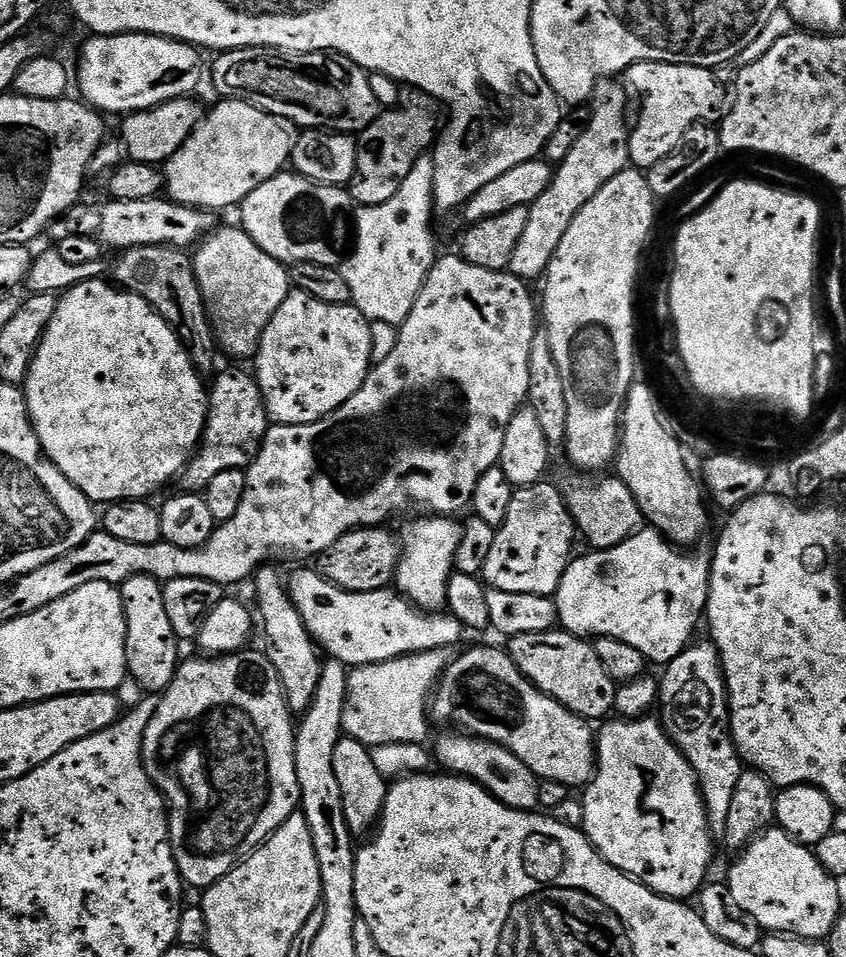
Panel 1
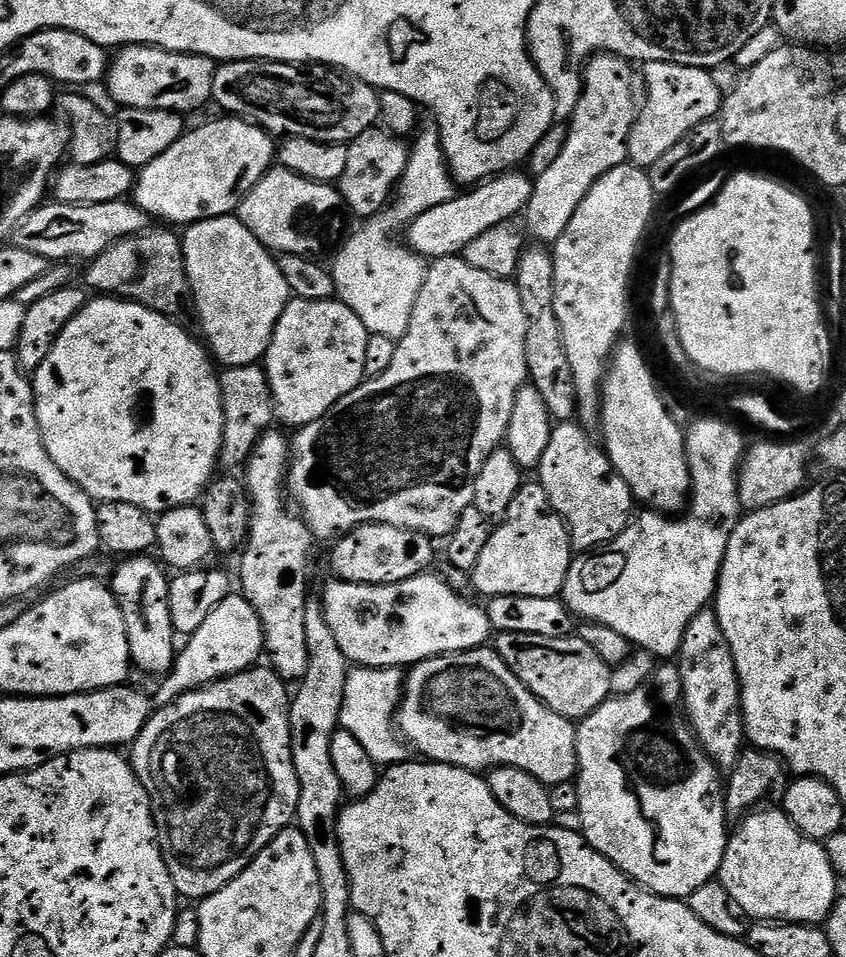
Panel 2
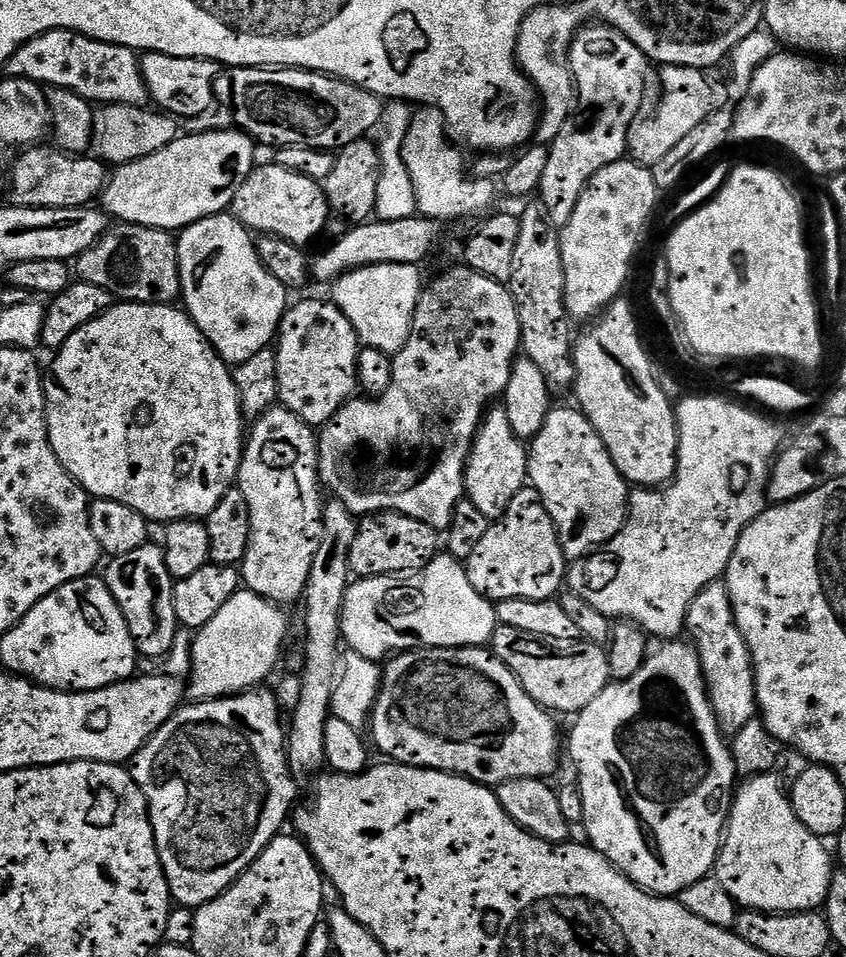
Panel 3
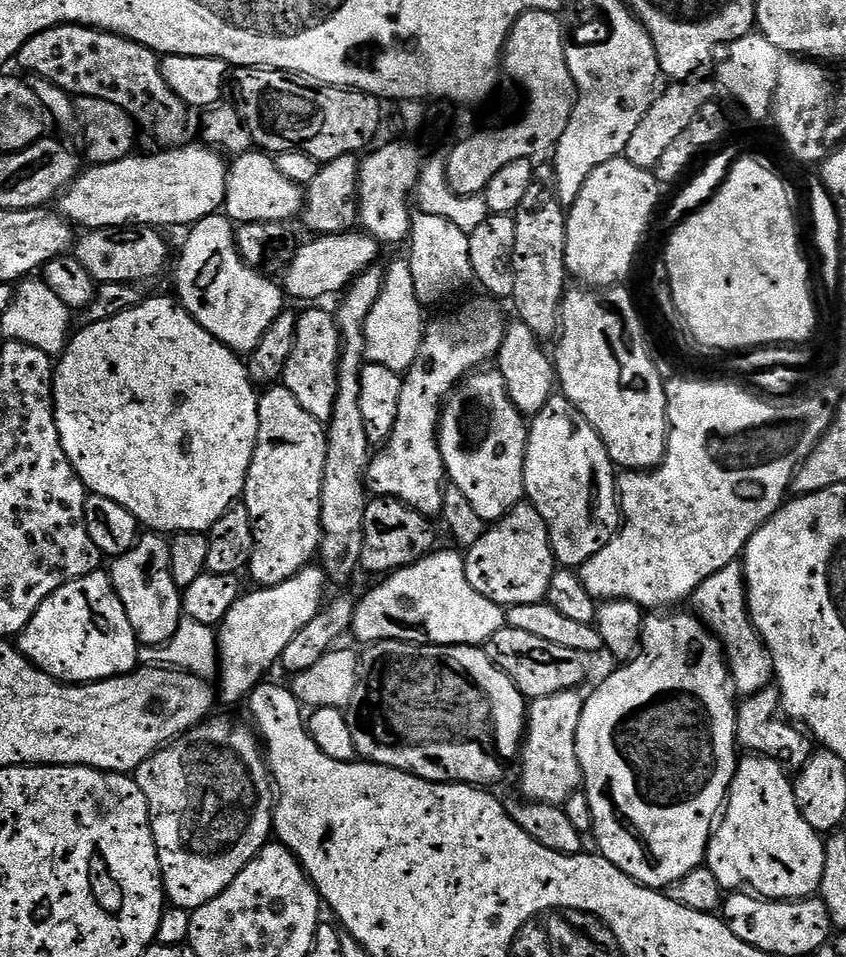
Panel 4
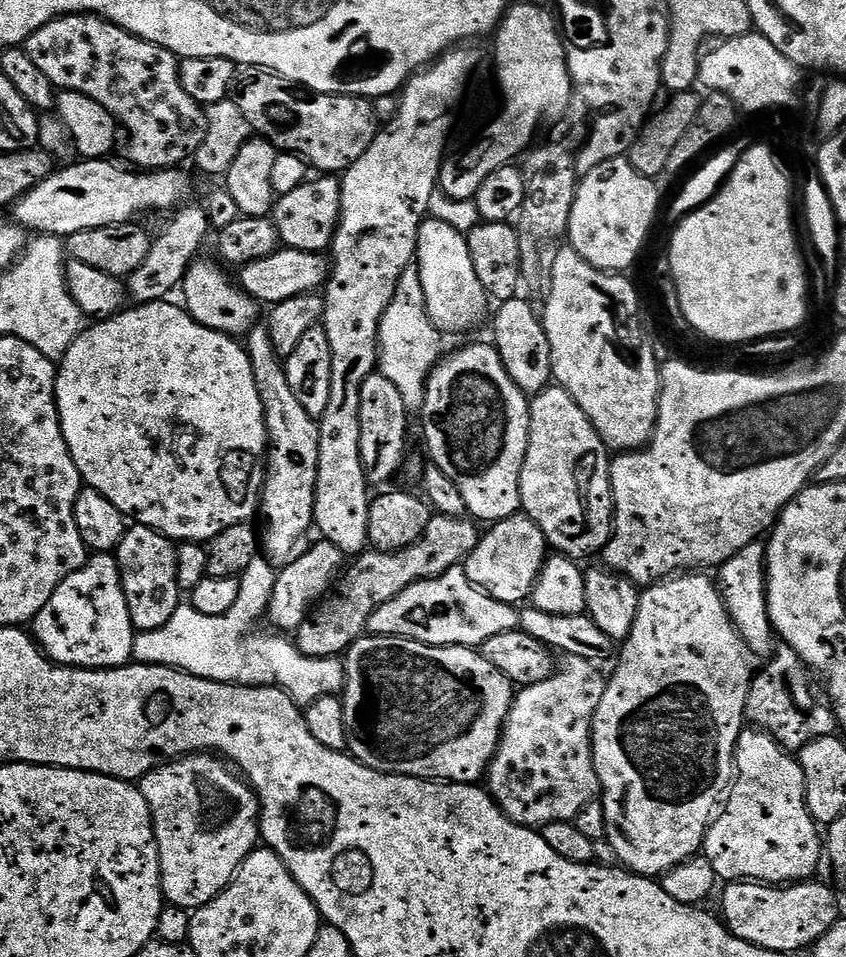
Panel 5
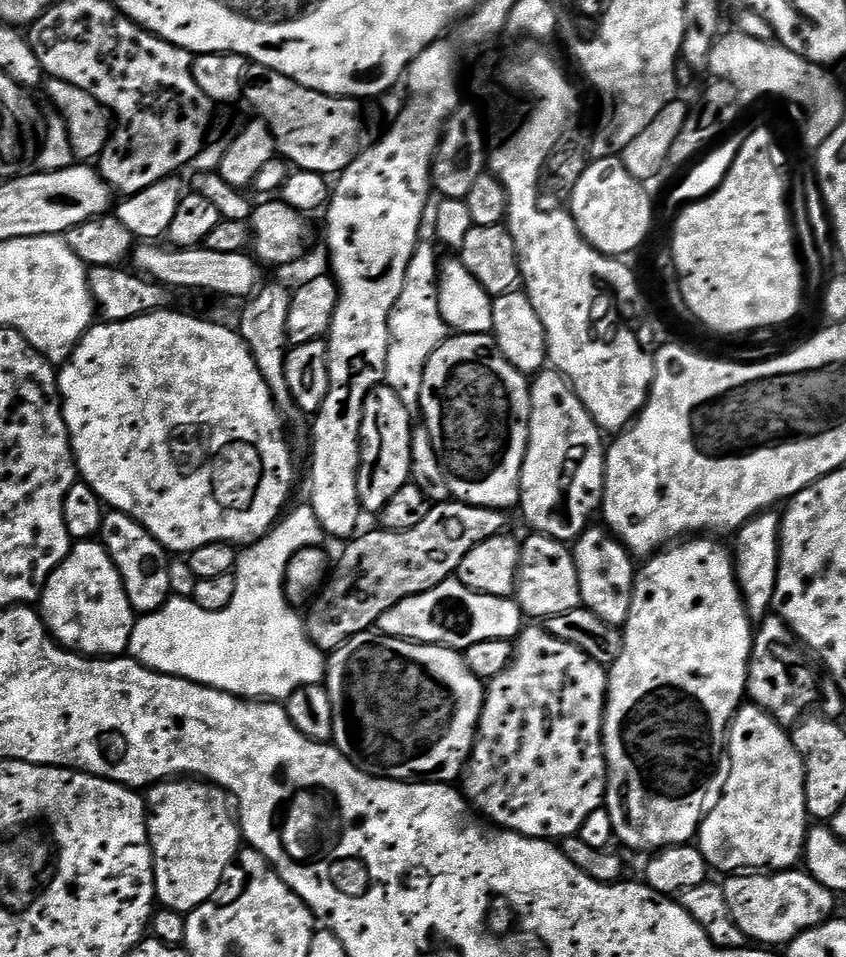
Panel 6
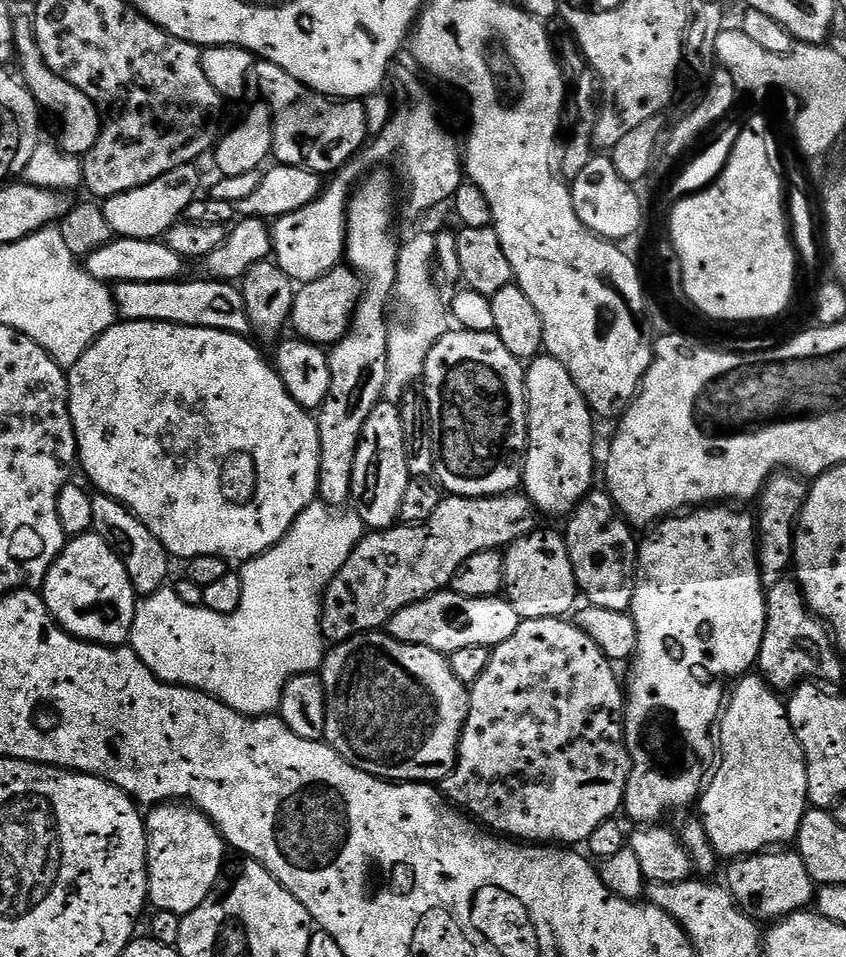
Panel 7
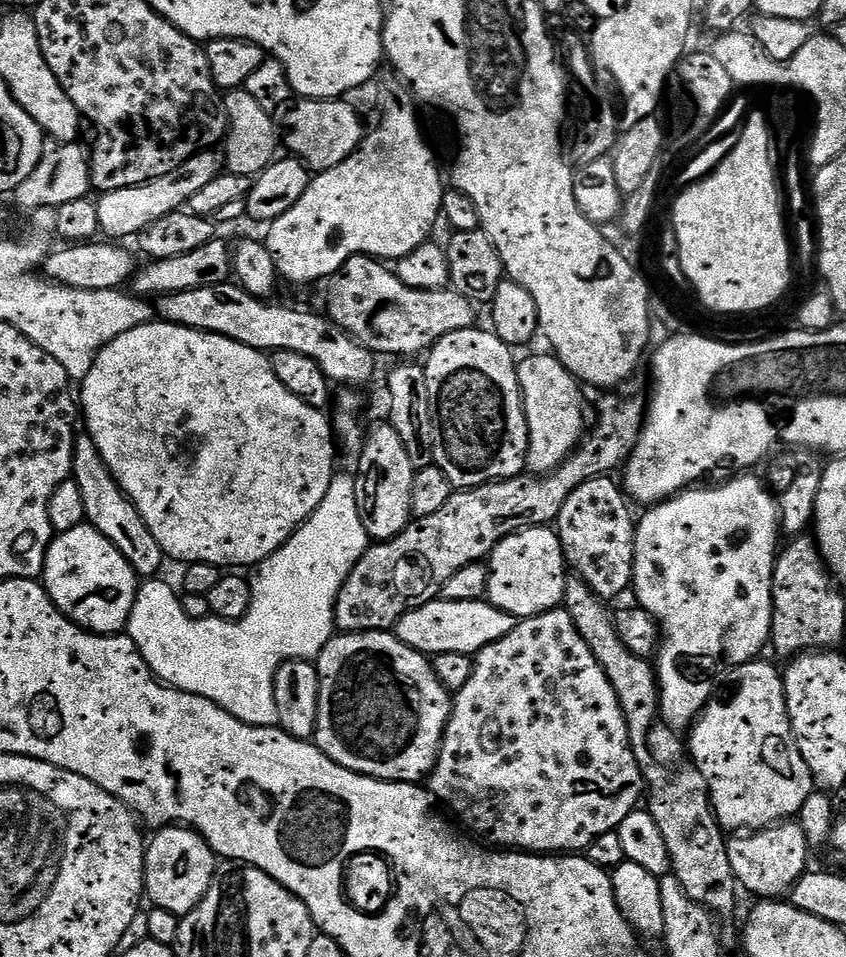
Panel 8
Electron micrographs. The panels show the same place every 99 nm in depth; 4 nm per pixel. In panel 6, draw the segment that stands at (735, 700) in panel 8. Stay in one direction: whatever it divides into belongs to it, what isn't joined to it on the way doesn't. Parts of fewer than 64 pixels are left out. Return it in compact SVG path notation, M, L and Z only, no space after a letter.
M748 702L745 703L740 711L732 718L732 727L728 729L726 751L728 754L728 777L726 778L726 786L722 790L722 798L718 798L718 806L714 806L714 810L710 810L710 814L704 816L698 833L698 847L700 853L706 858L709 869L716 871L717 868L718 871L724 872L723 874L740 874L745 870L771 870L774 872L783 872L785 870L795 869L804 858L804 843L808 837L810 817L808 814L808 807L806 806L804 760L798 754L798 750L795 746L792 745L791 735L786 731L785 725L779 724L770 713L763 712L758 705Z

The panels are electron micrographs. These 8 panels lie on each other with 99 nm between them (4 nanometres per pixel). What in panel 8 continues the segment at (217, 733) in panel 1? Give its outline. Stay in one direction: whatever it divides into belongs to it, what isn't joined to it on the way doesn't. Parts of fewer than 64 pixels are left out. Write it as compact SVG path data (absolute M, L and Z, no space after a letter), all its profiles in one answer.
M169 826L167 828L161 828L155 833L156 836L153 840L149 839L146 844L146 851L144 853L144 891L147 899L152 899L151 902L155 907L161 908L162 910L170 910L175 916L185 917L189 912L193 910L204 901L204 895L208 893L209 888L212 887L214 881L217 879L218 871L216 872L216 863L218 863L218 857L215 852L212 851L212 847L202 839L200 833L187 827L187 826Z

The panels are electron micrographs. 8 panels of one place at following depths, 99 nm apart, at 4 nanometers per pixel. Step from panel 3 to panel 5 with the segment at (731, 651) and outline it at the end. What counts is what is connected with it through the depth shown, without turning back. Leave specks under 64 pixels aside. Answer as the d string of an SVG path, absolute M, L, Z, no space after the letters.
M753 542L742 546L736 554L730 554L714 572L714 581L719 589L719 596L728 611L732 625L746 642L753 657L771 657L778 637L768 613L768 584L766 581L766 548L763 543Z

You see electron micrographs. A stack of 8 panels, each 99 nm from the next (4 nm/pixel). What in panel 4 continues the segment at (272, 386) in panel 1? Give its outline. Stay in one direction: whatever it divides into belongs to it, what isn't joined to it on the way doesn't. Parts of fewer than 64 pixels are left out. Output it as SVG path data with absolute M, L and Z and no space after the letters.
M308 306L296 317L294 330L294 348L290 350L290 362L286 362L286 370L282 377L283 387L298 398L298 403L306 414L314 419L327 422L334 414L334 398L338 394L338 378L336 368L340 364L340 327L336 324L335 315L331 311L320 308L324 306Z

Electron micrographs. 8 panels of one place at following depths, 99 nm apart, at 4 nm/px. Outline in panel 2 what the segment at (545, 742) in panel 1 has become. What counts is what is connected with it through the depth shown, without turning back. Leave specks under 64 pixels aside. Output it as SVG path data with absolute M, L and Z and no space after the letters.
M488 646L435 656L411 665L406 672L397 723L400 735L428 762L449 764L477 774L493 768L517 768L549 786L573 782L578 775L577 725L562 714L554 714Z

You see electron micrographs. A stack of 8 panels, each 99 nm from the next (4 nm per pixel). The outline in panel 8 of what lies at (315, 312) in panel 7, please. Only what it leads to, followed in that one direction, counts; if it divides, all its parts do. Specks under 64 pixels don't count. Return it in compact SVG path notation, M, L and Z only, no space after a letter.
M351 256L333 276L328 277L326 287L328 293L324 296L324 304L328 307L328 319L346 330L359 344L381 357L412 358L415 357L412 356L415 352L427 353L432 345L437 344L446 334L475 328L478 324L477 305L462 294L445 289L412 289L399 280L387 263L377 260L375 256Z

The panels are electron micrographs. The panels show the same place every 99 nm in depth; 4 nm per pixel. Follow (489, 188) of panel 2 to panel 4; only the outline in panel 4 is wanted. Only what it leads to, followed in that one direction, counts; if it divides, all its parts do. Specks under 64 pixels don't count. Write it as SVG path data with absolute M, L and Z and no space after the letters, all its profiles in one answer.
M362 230L342 232L339 236L321 236L312 238L309 244L301 243L294 258L282 273L282 288L289 297L304 302L320 302L323 296L343 293L356 277L376 262L382 252L381 245Z

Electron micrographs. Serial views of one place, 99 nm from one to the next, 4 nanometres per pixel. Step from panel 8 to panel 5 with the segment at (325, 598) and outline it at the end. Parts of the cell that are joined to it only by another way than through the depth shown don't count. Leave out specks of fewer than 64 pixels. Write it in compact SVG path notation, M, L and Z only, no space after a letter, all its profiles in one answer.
M252 560L238 577L238 602L230 606L226 615L207 616L198 614L198 610L190 606L181 606L174 610L174 618L170 618L170 622L158 626L158 630L141 632L133 639L132 660L138 664L178 668L181 672L223 684L280 688L301 706L313 704L318 698L343 693L343 659L310 658L299 652L287 635L256 629L256 623L265 619L277 573L267 560Z

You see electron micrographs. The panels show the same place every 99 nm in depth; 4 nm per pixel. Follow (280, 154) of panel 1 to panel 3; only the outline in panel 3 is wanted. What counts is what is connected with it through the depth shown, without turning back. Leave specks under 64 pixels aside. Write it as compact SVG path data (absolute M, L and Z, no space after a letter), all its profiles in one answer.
M243 130L232 132L196 132L193 136L181 135L170 146L136 160L133 164L121 164L111 173L108 184L102 193L102 208L109 217L125 224L141 224L151 228L183 230L208 216L227 213L232 207L242 182L252 169L257 167L257 141Z

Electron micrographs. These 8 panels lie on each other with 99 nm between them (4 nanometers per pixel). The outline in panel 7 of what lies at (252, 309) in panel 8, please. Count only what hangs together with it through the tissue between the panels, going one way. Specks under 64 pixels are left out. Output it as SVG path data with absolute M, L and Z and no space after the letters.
M163 280L162 282L122 282L115 285L116 311L125 321L157 320L191 328L213 328L244 336L252 323L246 302L235 283L223 280Z

